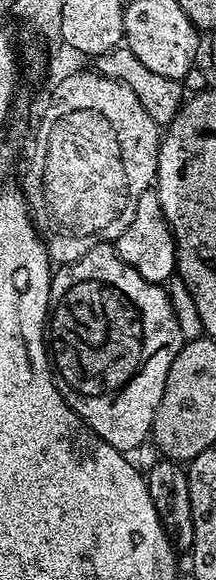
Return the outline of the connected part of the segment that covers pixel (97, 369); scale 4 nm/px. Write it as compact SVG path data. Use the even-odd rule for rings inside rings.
M114 244L94 245L92 249L85 251L85 255L81 255L76 261L60 264L52 272L51 304L47 315L45 337L49 342L49 360L55 378L55 385L61 391L65 403L69 403L69 407L80 417L83 424L88 425L101 440L109 443L124 455L130 454L130 449L137 448L143 440L146 442L151 434L151 423L157 413L157 407L161 403L161 395L165 395L165 383L169 375L169 367L173 367L173 359L177 359L177 355L182 351L185 344L181 328L178 326L177 315L174 313L173 303L170 301L170 295L167 293L166 288L163 285L154 285L145 279L141 279L141 275L137 275L137 271L133 271L133 267L129 267L129 263L125 263L119 258Z

